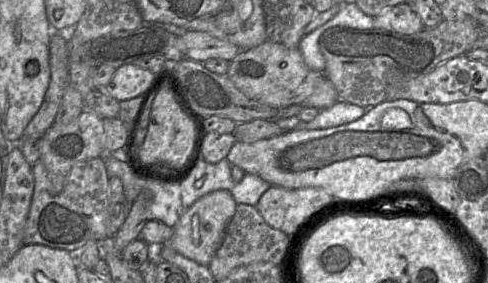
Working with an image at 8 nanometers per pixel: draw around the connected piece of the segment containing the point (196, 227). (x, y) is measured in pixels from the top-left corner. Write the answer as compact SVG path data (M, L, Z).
M216 190L204 195L183 212L176 226L173 227L173 237L164 244L201 265L209 266L223 242L227 226L235 214L237 205L228 190Z

